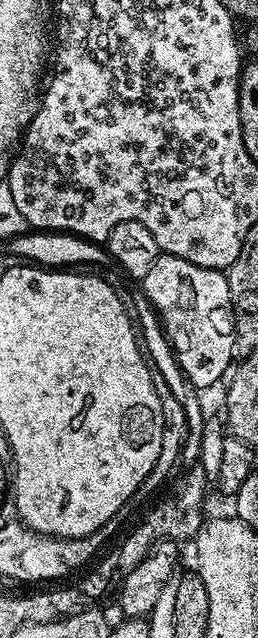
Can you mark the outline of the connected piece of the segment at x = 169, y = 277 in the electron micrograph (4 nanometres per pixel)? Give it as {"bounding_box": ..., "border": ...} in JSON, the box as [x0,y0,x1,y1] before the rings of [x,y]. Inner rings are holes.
{"bounding_box":[142,253,236,391],"border":[[[161,253],[154,268],[142,279],[144,294],[160,306],[164,330],[172,341],[180,370],[197,386],[207,391],[218,376],[233,365],[236,354],[236,317],[232,311],[232,293],[228,275],[223,270],[202,268],[173,254]]]}

